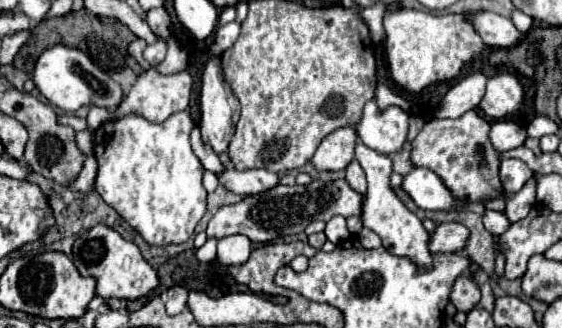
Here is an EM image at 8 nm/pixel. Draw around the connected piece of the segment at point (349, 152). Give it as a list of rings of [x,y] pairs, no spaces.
[[[341,127],[321,141],[311,163],[321,171],[345,169],[353,161],[355,145],[357,145],[357,131],[353,127]]]

